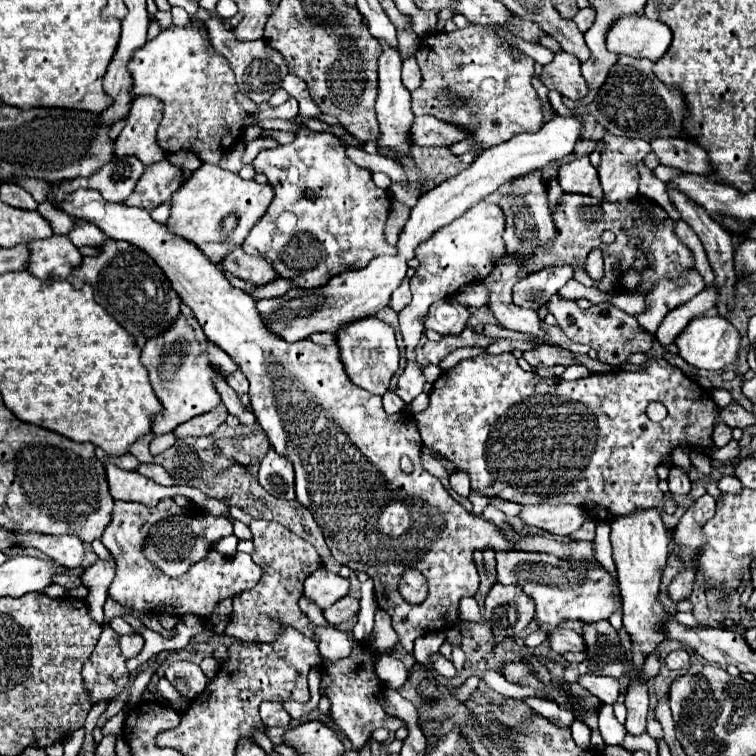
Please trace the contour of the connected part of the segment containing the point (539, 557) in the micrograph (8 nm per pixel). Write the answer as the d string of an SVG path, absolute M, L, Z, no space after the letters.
M505 550L497 552L497 580L501 584L519 584L533 600L541 624L559 626L565 620L597 622L607 620L621 606L617 602L617 574L609 574L603 566L577 566L569 560L545 552Z

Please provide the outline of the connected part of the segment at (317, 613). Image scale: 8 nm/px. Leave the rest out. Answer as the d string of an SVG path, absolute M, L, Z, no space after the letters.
M301 598L299 600L299 606L303 608L303 612L309 616L309 620L313 620L317 626L329 626L329 622L323 618L323 612L315 606L315 602L307 600L307 598Z

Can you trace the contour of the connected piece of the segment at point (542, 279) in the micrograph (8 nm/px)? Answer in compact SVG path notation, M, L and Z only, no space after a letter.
M571 266L543 268L541 272L535 272L535 274L523 278L523 280L519 280L513 286L513 302L515 302L515 306L521 306L521 308L539 310L571 278L573 278Z

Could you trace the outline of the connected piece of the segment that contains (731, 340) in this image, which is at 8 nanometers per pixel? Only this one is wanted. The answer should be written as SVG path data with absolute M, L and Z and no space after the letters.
M721 316L713 318L695 318L687 324L687 328L675 338L675 344L679 348L679 356L701 370L721 370L723 366L731 364L737 360L737 350L739 350L739 332L733 328L731 322L727 322Z

